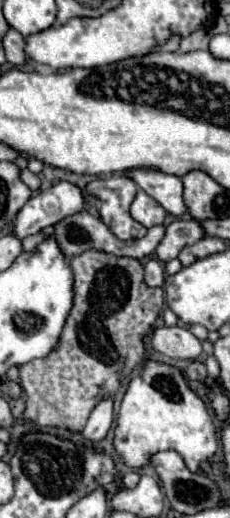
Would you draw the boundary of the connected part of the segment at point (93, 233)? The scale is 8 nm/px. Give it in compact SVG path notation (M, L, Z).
M83 212L83 214L75 214L71 218L63 218L61 222L57 222L53 236L57 238L61 250L63 250L63 254L67 254L67 258L73 258L75 254L81 254L85 250L103 250L103 252L109 252L115 256L129 256L129 258L141 260L141 258L147 258L155 252L155 248L159 246L159 242L165 236L165 226L153 226L153 228L149 228L145 238L123 242L123 240L113 236L113 232L101 222L101 218L91 216L89 212Z

